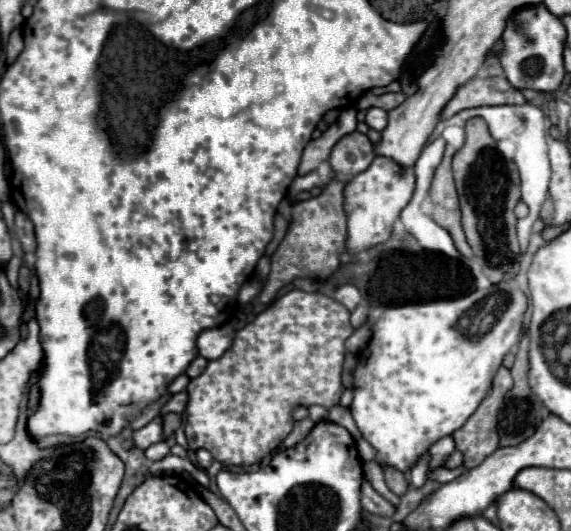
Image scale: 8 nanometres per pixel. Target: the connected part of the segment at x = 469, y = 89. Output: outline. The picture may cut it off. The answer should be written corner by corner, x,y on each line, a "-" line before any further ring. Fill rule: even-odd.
472,78
470,82
462,84
450,102
444,106
440,120
454,116
460,110
474,108
474,106
494,106
494,104
524,104
526,98
510,86
506,78

